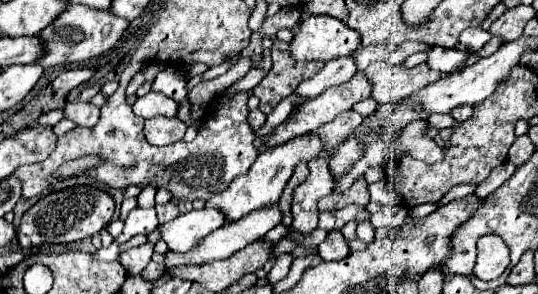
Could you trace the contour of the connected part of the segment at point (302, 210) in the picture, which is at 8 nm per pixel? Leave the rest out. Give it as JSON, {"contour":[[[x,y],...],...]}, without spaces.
{"contour":[[[313,159],[313,163],[309,163],[309,171],[309,179],[293,191],[291,203],[291,229],[303,235],[309,235],[317,227],[317,201],[333,191],[333,181],[329,179],[325,167],[321,167],[321,159]]]}

